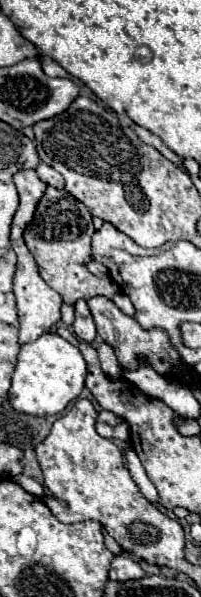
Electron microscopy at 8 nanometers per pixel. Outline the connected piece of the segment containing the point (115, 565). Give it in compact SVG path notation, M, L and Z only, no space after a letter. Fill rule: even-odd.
M117 555L111 561L111 569L109 569L111 581L129 581L129 579L141 579L141 577L145 577L145 571L131 557Z

